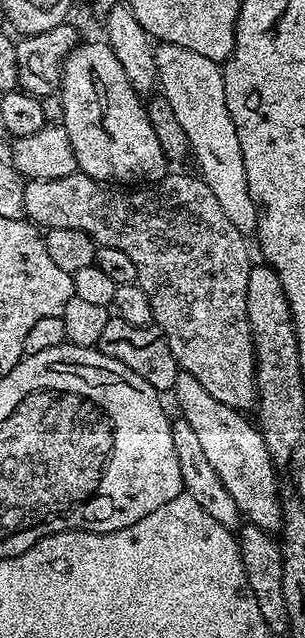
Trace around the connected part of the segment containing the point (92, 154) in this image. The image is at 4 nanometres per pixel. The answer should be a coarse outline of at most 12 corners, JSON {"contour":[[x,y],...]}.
{"contour":[[103,40],[66,55],[61,126],[81,174],[142,185],[168,160]]}

